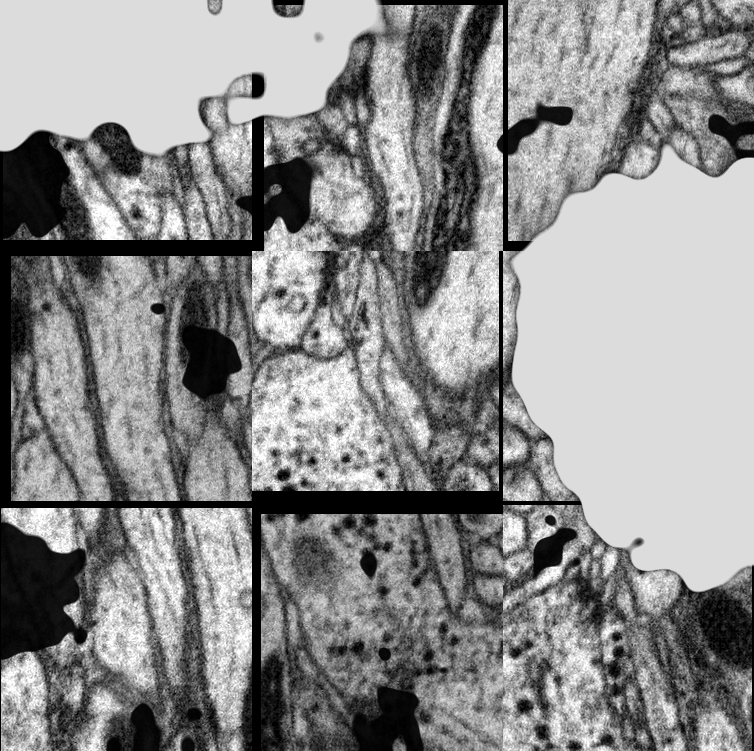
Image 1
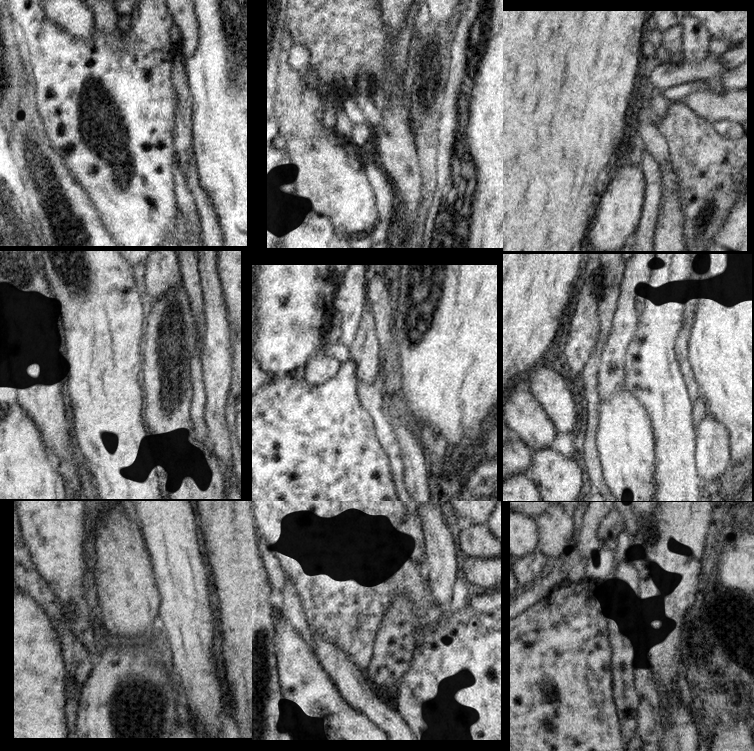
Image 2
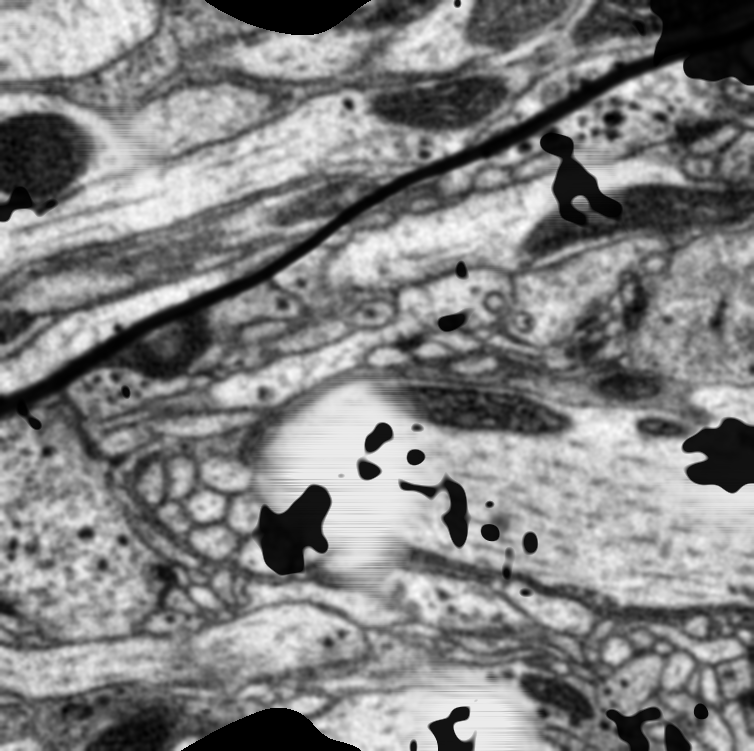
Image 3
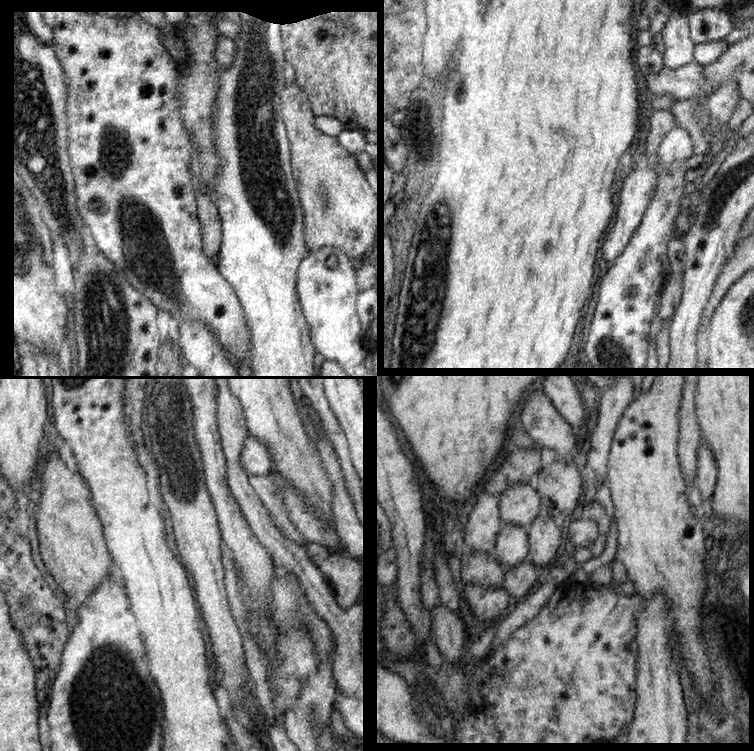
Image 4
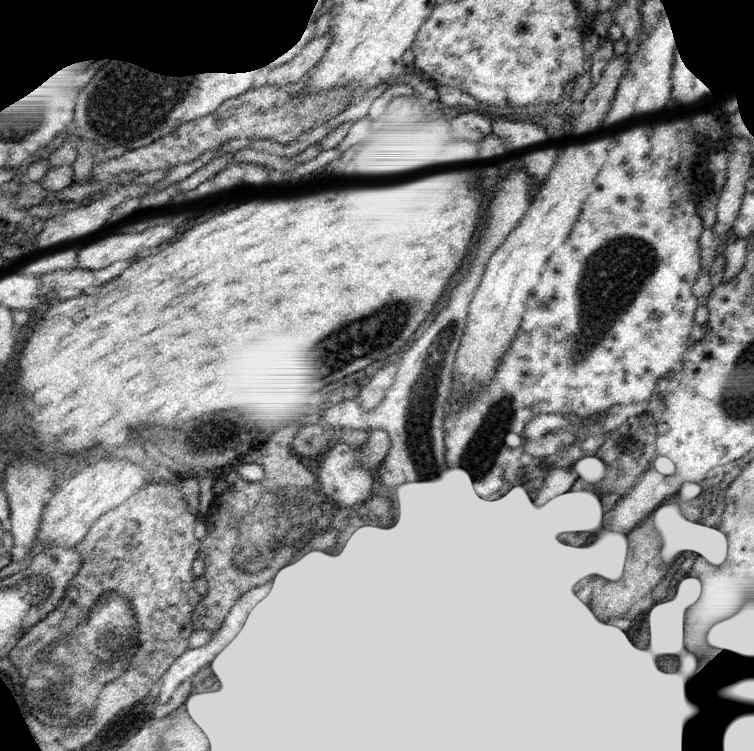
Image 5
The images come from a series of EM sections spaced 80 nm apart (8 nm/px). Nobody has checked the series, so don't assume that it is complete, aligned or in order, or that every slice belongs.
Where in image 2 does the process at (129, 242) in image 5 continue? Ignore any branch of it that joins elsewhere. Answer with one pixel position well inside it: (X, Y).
(619, 212)

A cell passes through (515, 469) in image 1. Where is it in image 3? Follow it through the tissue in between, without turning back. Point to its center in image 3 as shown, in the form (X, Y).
(247, 515)

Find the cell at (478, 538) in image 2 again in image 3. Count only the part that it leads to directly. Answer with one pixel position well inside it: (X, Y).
(182, 473)

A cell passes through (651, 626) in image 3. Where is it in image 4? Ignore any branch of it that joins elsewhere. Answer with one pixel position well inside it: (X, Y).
(679, 47)

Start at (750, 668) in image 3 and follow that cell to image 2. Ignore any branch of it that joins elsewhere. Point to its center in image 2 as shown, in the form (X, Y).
(696, 40)

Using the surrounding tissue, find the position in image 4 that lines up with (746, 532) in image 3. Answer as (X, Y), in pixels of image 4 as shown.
(566, 5)

